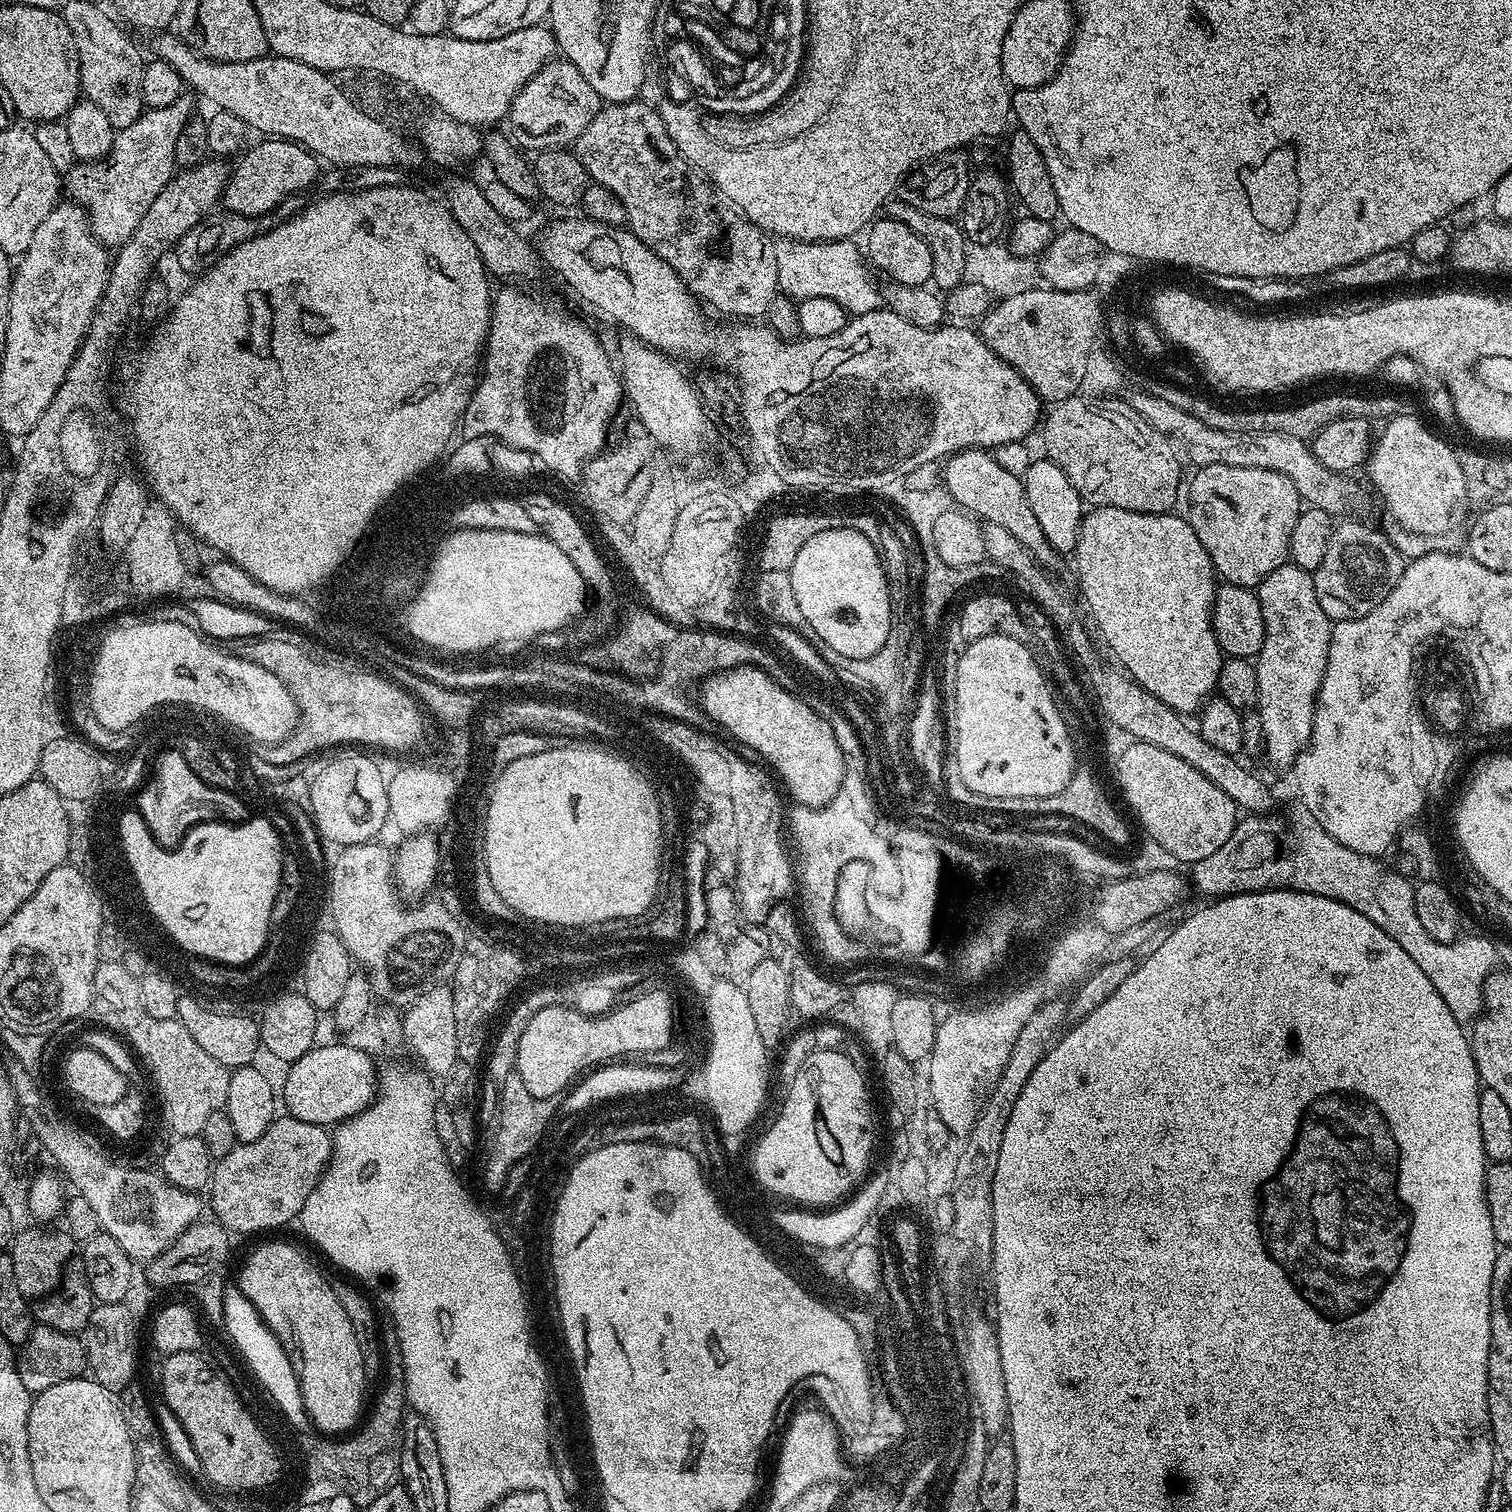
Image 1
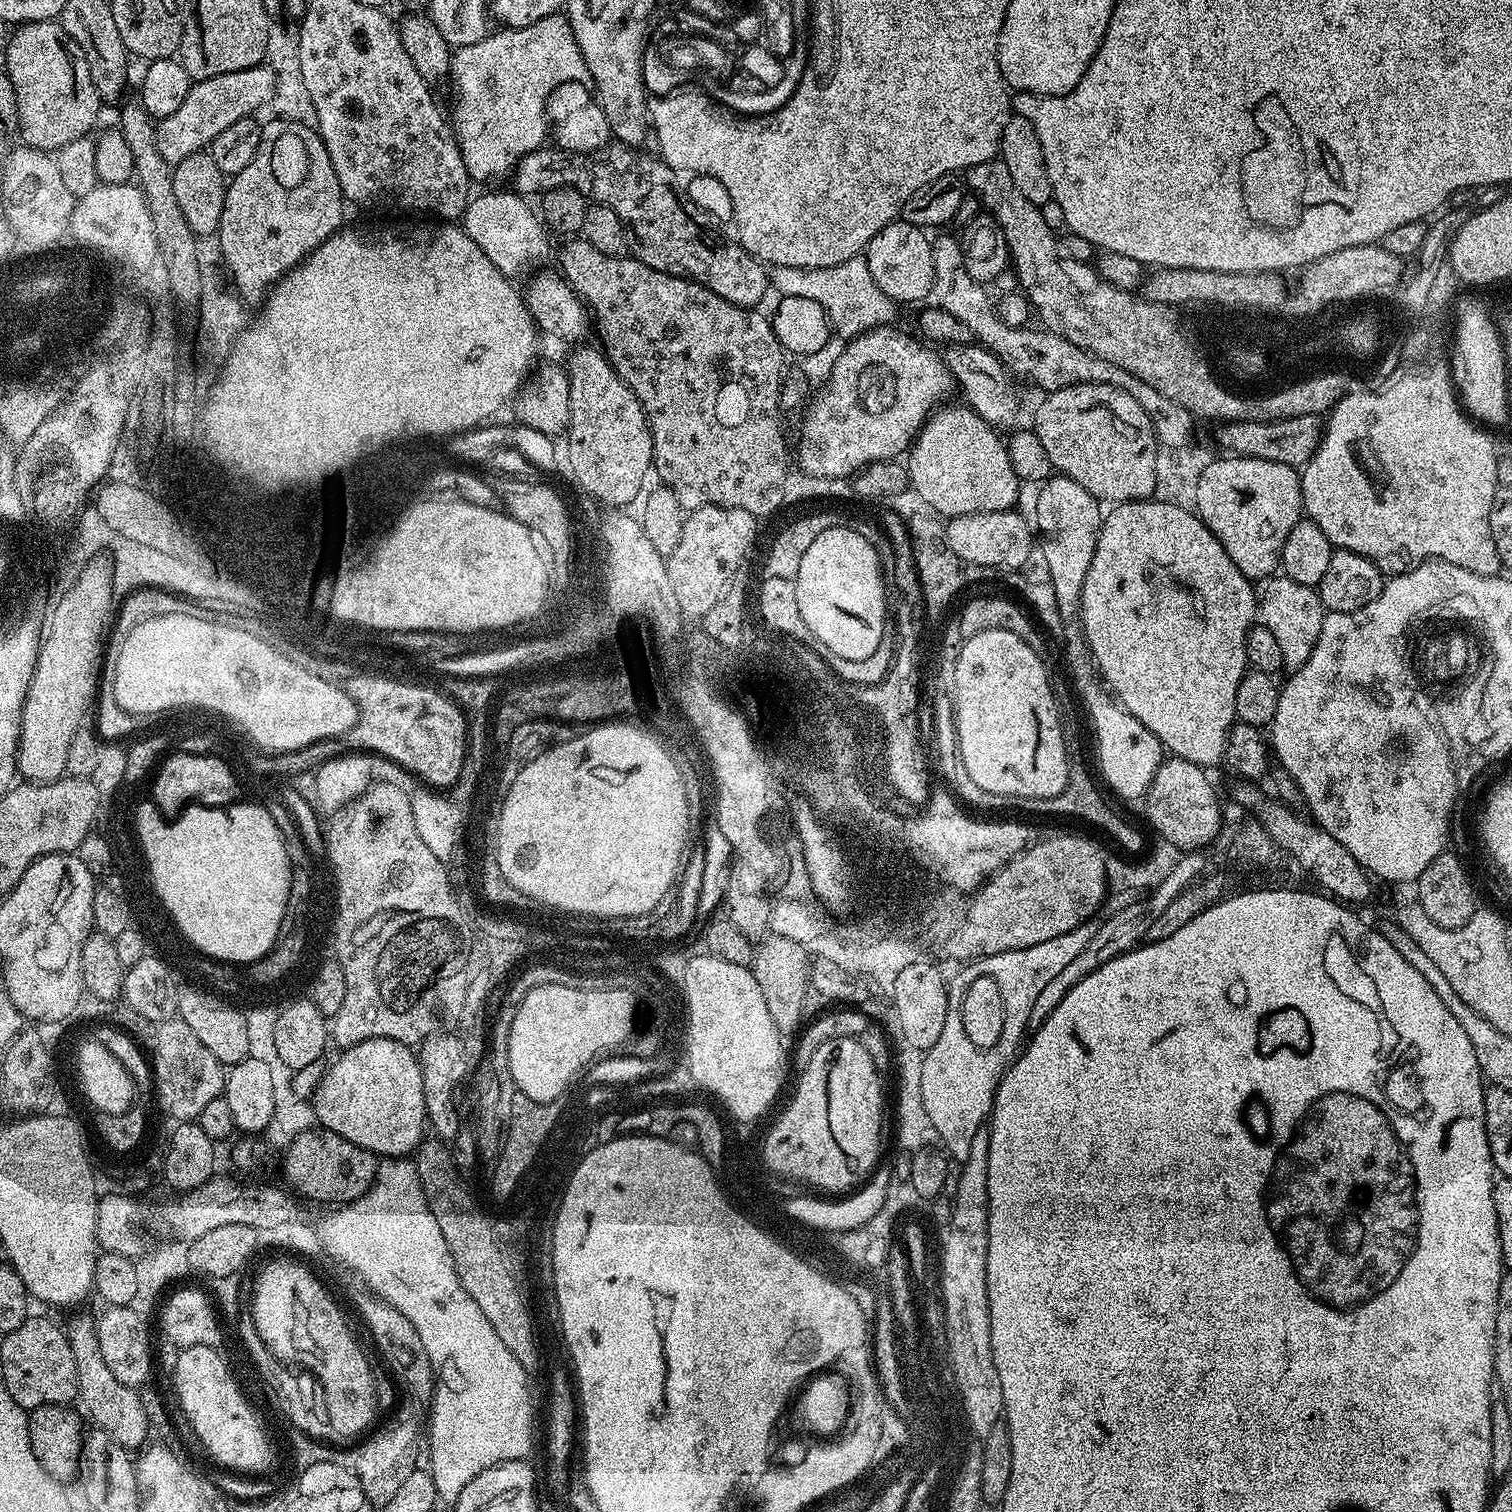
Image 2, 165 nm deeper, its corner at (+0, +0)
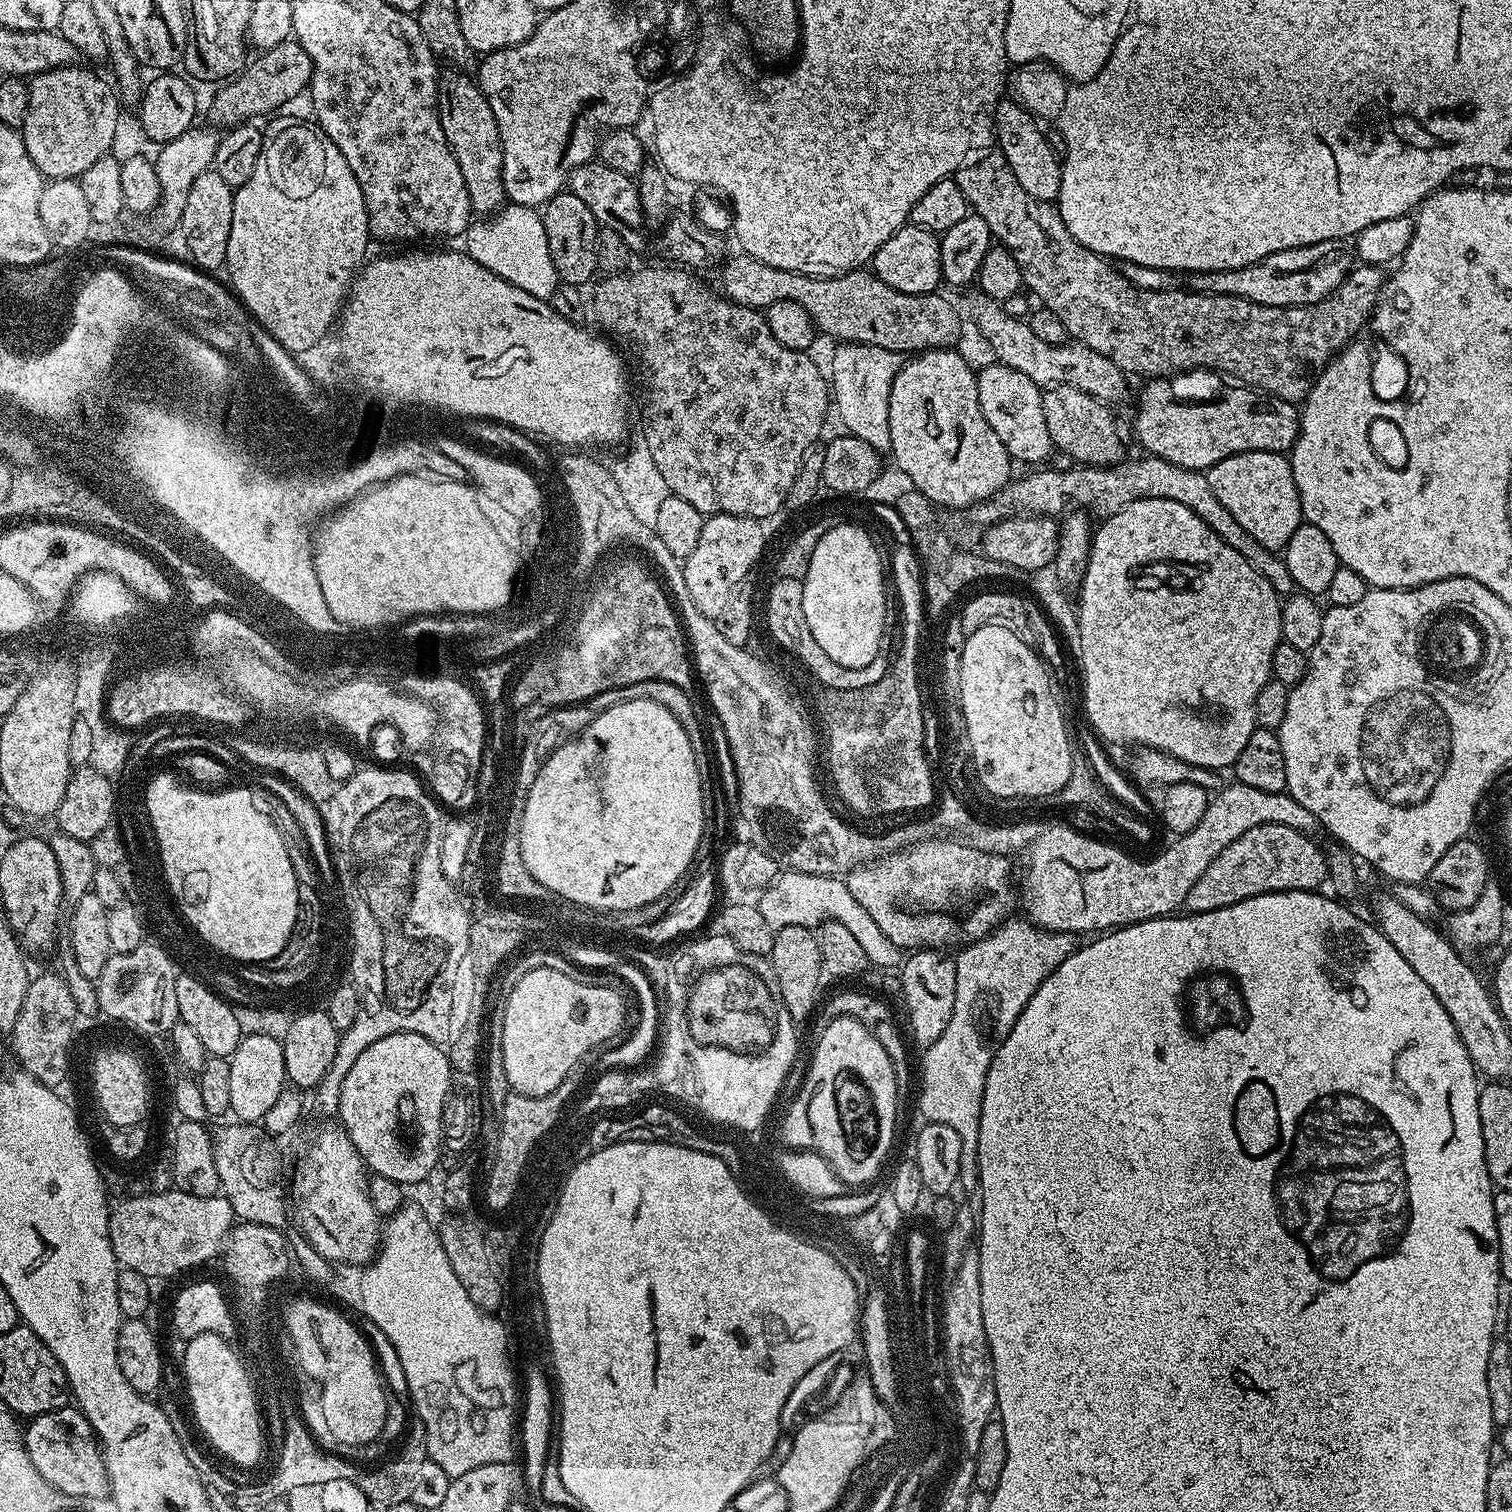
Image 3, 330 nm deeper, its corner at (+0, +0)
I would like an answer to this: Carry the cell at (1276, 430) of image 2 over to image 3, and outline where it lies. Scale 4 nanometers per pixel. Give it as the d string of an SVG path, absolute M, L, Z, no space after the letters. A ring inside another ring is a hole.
M1193 370L1178 376L1171 377L1170 384L1176 387L1176 393L1168 396L1164 400L1164 384L1165 381L1160 378L1152 378L1147 381L1148 384L1140 392L1140 405L1136 408L1136 421L1133 422L1132 428L1136 431L1136 440L1144 447L1143 451L1149 456L1157 456L1166 462L1174 462L1174 466L1182 466L1183 468L1194 468L1197 470L1207 470L1212 468L1218 462L1222 462L1222 458L1233 456L1234 454L1242 454L1243 452L1279 452L1281 454L1291 453L1292 448L1296 445L1296 439L1300 433L1300 408L1295 404L1286 402L1285 400L1277 400L1267 394L1258 394L1257 389L1251 386L1236 386L1240 388L1219 388L1221 377L1216 374L1208 374L1204 380L1204 385L1200 385L1199 371Z

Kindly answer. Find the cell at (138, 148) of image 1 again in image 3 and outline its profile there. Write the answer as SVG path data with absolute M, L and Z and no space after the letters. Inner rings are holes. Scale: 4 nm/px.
M295 39L257 55L257 60L247 65L235 78L227 81L224 88L212 100L212 116L223 126L235 126L251 121L252 116L264 116L283 104L288 104L300 91L307 89L312 82L310 54L302 50Z

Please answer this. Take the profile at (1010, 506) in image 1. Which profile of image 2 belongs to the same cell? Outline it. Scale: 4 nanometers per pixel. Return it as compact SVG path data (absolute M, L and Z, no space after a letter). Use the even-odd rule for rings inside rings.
M960 404L937 407L916 435L906 456L910 488L944 518L1015 509L1022 481L1010 464L1007 443L975 409Z

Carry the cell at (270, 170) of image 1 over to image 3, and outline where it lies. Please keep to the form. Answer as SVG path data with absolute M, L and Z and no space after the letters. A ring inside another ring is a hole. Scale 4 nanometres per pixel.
M284 116L281 120L274 121L269 128L263 129L264 141L262 154L258 154L258 166L254 166L254 174L246 178L244 185L232 193L234 218L230 218L230 242L226 246L226 273L228 272L229 278L232 279L231 287L235 295L255 317L257 323L264 327L286 351L293 354L302 353L310 349L310 346L314 346L316 337L320 336L324 326L328 324L333 308L344 303L350 291L350 285L353 283L354 273L365 263L369 255L367 252L368 244L370 245L368 211L366 202L362 198L362 186L358 186L358 178L354 178L354 170L346 166L346 158L342 158L342 150L338 150L338 146L334 146L334 142L330 142L328 136L321 135L311 123L309 124Z

